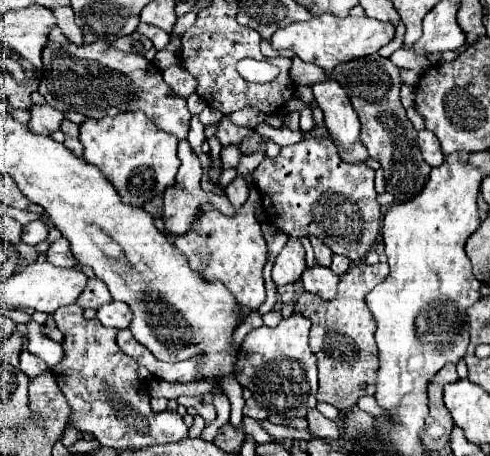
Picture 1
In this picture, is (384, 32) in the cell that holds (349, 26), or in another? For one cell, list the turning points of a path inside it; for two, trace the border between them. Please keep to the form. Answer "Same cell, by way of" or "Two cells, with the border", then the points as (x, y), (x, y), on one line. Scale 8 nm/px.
Same cell, by way of (367, 26)

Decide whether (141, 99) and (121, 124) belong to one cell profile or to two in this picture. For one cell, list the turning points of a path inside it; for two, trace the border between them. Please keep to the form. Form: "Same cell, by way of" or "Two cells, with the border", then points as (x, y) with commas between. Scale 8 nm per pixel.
Two cells, with the border (88, 118), (116, 116), (126, 111), (143, 111), (150, 119), (155, 120), (156, 125), (160, 129), (173, 133), (179, 140)

